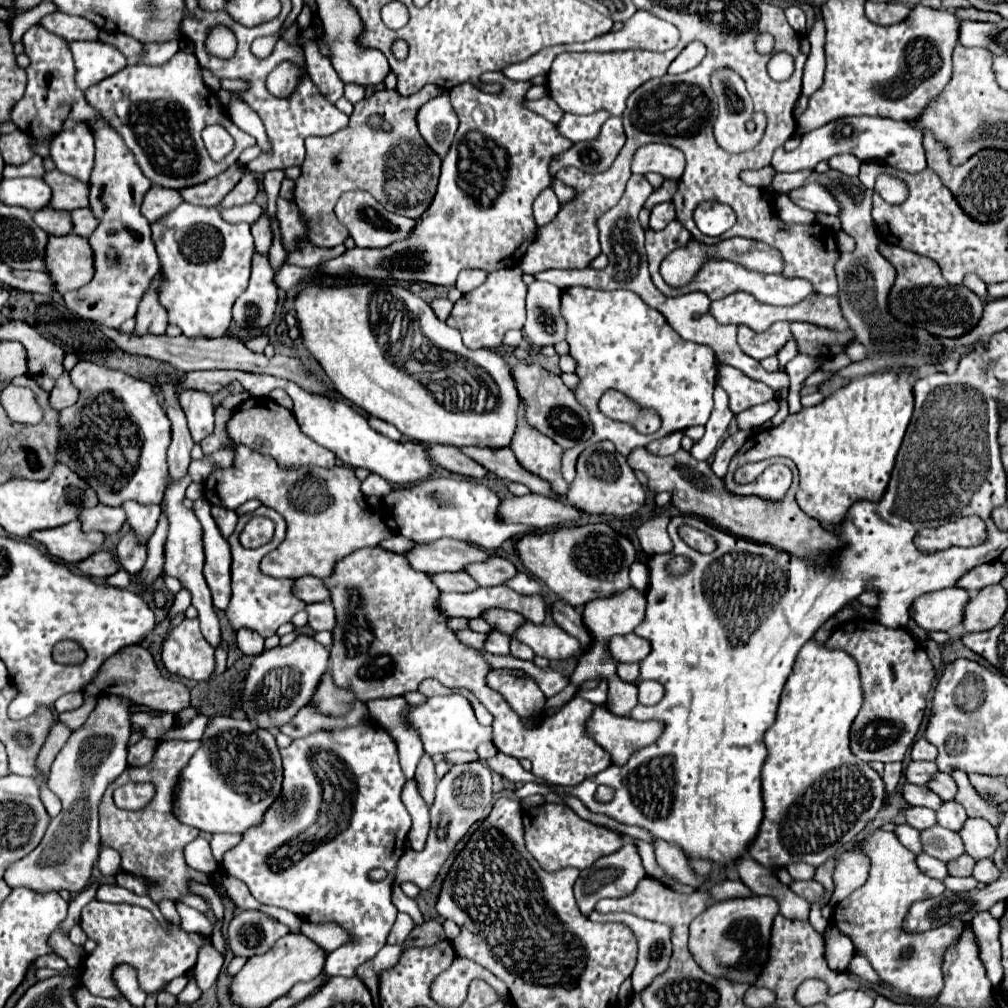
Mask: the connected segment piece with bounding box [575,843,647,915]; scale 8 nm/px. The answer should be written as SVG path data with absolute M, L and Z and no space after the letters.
M631 843L631 845L623 845L619 851L615 851L613 855L607 855L603 859L599 859L597 863L593 863L591 867L583 869L577 883L575 883L575 899L577 899L577 905L579 909L589 915L595 907L595 903L603 897L623 897L623 895L629 895L631 891L635 891L637 883L645 877L647 873L643 871L643 865L641 865L641 857L637 853L637 847Z

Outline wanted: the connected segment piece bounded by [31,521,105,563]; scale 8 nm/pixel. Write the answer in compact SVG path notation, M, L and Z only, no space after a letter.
M71 521L55 529L35 531L31 537L43 543L53 557L59 557L67 563L79 563L87 559L89 555L97 553L105 541L105 535L99 531L83 533L79 521Z

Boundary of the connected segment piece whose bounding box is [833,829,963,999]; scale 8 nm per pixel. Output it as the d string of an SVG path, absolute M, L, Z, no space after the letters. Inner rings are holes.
M877 829L875 833L863 839L859 849L871 861L869 877L863 887L855 889L847 899L843 899L835 907L833 911L835 927L847 937L851 937L857 951L863 951L869 957L873 969L883 981L891 983L893 987L911 997L923 997L923 999L937 997L943 989L943 973L941 973L943 951L959 937L963 921L955 917L951 923L943 925L943 929L931 929L921 935L905 933L901 925L913 901L941 895L945 891L943 881L923 875L923 871L919 871L915 863L915 853L907 851L907 847L899 843L895 833ZM905 949L913 951L909 959L901 959L901 953Z

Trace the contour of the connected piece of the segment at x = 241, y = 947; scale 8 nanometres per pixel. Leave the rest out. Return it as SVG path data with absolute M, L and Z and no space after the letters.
M241 911L229 923L229 943L235 955L253 957L267 953L275 941L289 933L289 927L263 911Z

